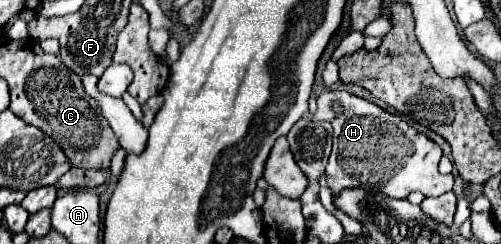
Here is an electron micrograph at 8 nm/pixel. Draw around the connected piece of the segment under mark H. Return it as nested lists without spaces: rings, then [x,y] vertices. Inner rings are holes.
[[[323,92],[317,106],[313,120],[329,120],[333,126],[333,152],[327,164],[327,184],[333,194],[363,186],[381,190],[391,198],[407,198],[415,190],[425,196],[441,196],[453,188],[453,176],[443,176],[437,170],[441,148],[401,118],[349,92]],[[333,102],[341,104],[341,114],[335,114]]]

